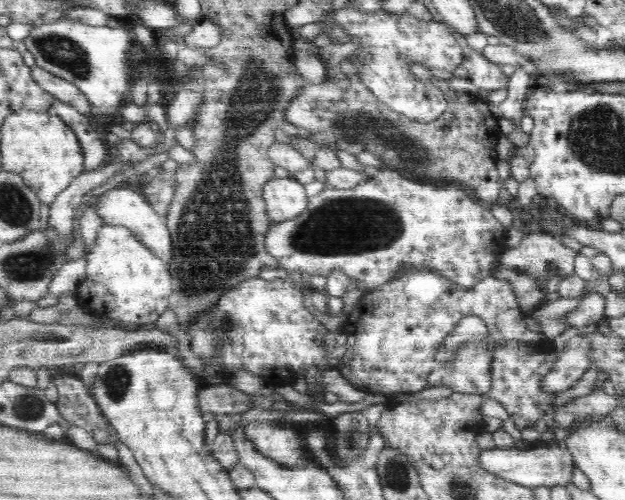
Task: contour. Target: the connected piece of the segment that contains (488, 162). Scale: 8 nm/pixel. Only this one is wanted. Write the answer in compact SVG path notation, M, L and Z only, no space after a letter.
M354 57L338 63L342 74L349 79L346 85L336 83L327 71L325 82L308 83L302 87L284 111L285 121L314 134L328 133L330 129L338 128L339 139L362 144L366 151L382 159L383 168L396 169L402 175L417 181L458 183L474 189L476 199L488 207L498 203L500 189L504 185L496 169L496 147L503 134L498 124L500 117L490 111L488 103L477 95L452 89L450 82L436 79L434 71L422 65L410 65L410 71L413 71L418 80L433 83L448 100L446 111L438 119L434 119L432 123L416 123L378 101L358 78L358 63Z

